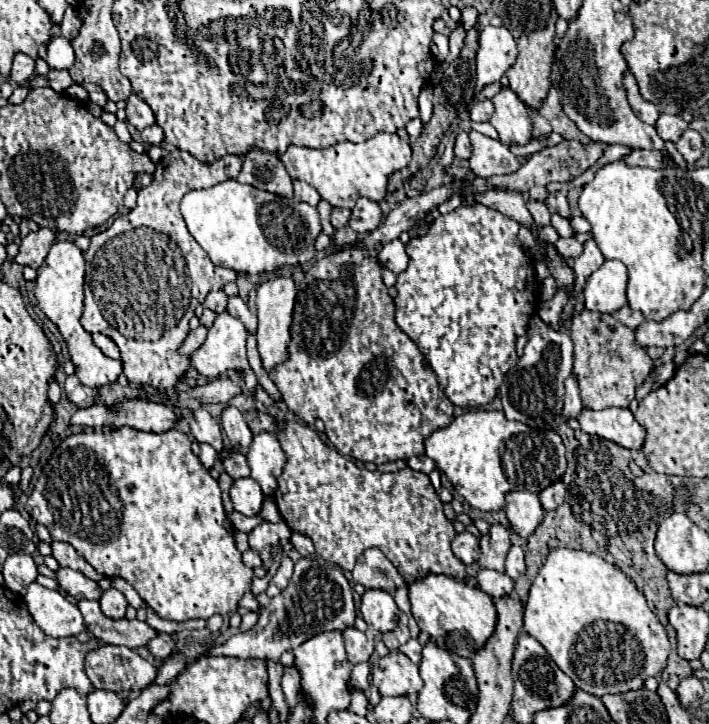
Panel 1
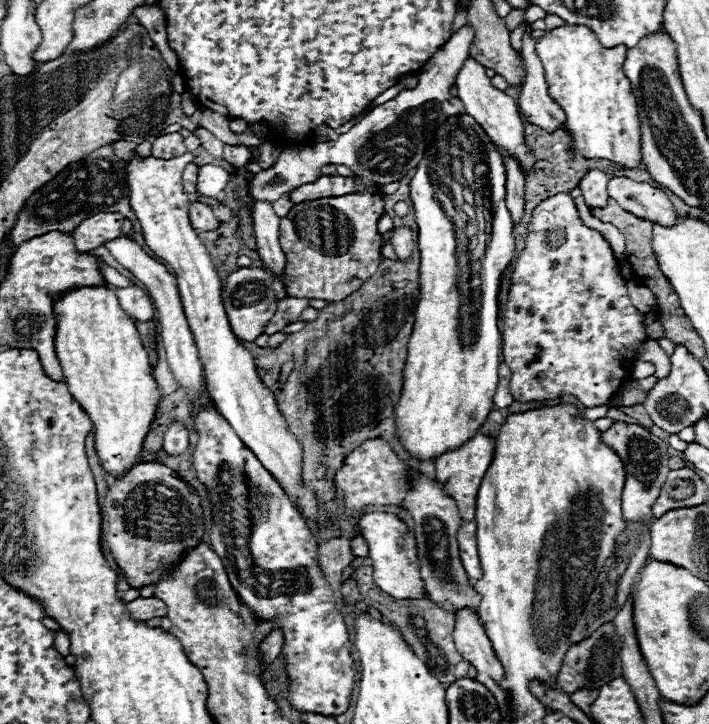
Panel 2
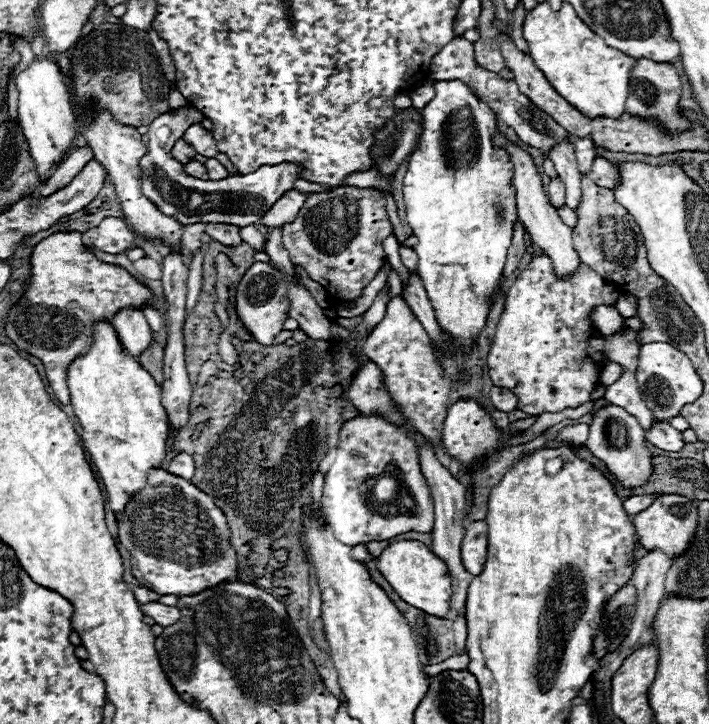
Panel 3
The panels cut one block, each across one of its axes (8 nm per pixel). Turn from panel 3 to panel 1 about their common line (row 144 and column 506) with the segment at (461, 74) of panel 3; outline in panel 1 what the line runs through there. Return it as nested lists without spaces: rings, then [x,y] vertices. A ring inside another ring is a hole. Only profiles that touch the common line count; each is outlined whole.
[[[494,524],[486,536],[480,538],[480,568],[490,570],[504,570],[504,556],[510,548],[510,536],[508,530],[500,524]]]

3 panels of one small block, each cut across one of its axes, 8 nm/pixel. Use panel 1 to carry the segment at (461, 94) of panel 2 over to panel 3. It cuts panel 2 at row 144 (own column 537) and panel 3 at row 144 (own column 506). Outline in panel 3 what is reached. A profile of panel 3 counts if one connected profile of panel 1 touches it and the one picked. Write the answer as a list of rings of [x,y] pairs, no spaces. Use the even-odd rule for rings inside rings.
[[[496,130],[496,144],[500,144],[502,148],[506,148],[506,152],[510,154],[510,160],[512,160],[512,170],[514,170],[512,186],[516,190],[518,218],[524,222],[524,226],[530,232],[532,240],[552,258],[556,274],[558,276],[572,276],[576,272],[578,264],[580,264],[580,256],[578,256],[578,252],[572,246],[572,228],[566,226],[560,220],[558,212],[548,202],[548,196],[544,192],[544,186],[542,186],[542,176],[538,172],[538,166],[534,164],[534,158],[528,152],[524,152],[518,144],[514,144],[512,140],[508,140],[508,136],[504,132],[500,132],[500,130]]]

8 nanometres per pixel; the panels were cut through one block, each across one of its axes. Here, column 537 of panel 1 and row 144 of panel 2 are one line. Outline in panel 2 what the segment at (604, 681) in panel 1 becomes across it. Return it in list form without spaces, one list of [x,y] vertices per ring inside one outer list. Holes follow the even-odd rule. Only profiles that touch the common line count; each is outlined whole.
[[[558,26],[554,30],[546,30],[544,36],[536,42],[536,54],[544,66],[544,76],[548,84],[548,94],[560,104],[566,114],[568,134],[574,136],[576,146],[582,150],[586,158],[606,158],[618,162],[626,168],[640,166],[640,122],[636,114],[636,100],[632,96],[630,80],[626,78],[622,64],[628,48],[624,44],[614,48],[604,48],[596,34],[586,26]]]

